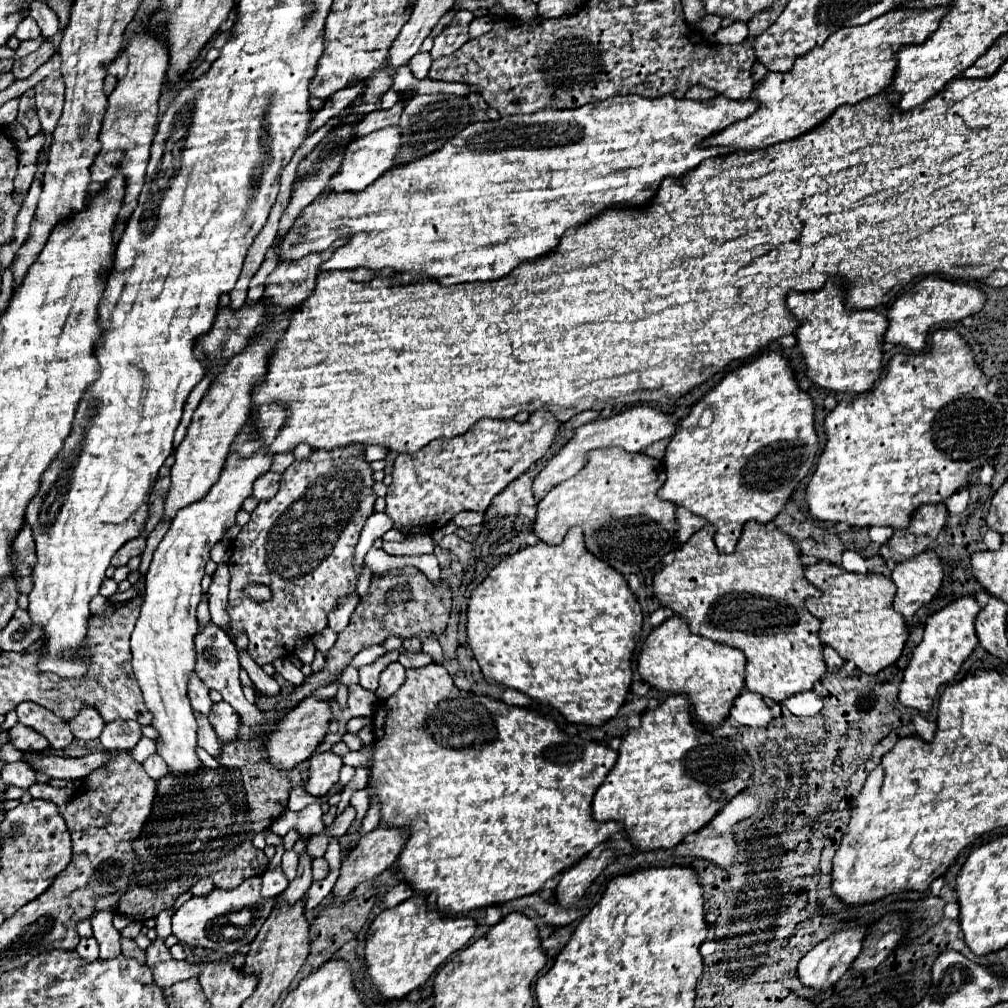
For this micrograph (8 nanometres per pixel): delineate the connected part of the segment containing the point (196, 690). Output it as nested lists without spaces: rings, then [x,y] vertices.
[[[193,673],[193,677],[189,679],[189,699],[191,699],[191,707],[193,707],[197,713],[209,715],[213,701],[209,699],[209,689],[197,679],[195,673]]]

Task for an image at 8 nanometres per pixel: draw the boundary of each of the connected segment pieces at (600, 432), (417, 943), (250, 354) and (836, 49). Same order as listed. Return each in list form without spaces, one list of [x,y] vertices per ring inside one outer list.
[[[641,405],[639,407],[631,407],[631,409],[627,409],[627,411],[623,411],[623,413],[615,415],[615,417],[599,419],[599,421],[587,423],[587,425],[581,425],[581,427],[575,429],[573,437],[569,441],[565,441],[563,447],[555,455],[551,455],[547,459],[547,463],[539,471],[539,475],[535,475],[535,479],[531,483],[533,495],[535,495],[535,499],[541,499],[543,493],[547,493],[551,487],[559,485],[561,481],[571,479],[585,465],[585,453],[591,451],[591,449],[623,447],[629,453],[637,453],[637,451],[643,451],[647,445],[659,441],[659,439],[671,437],[673,429],[675,429],[675,423],[671,423],[665,413],[655,411],[653,407],[641,407]]]
[[[413,895],[407,901],[379,913],[367,929],[365,965],[367,977],[375,993],[385,999],[401,999],[421,987],[451,953],[463,949],[475,933],[475,921],[469,917],[443,917],[427,909],[423,895]]]
[[[287,317],[269,319],[269,325],[265,325],[265,329],[257,333],[255,343],[249,345],[249,351],[241,353],[239,357],[233,357],[229,365],[219,373],[209,393],[205,393],[205,397],[201,399],[199,407],[193,413],[191,425],[187,427],[185,439],[173,453],[175,463],[171,467],[171,487],[165,497],[165,509],[161,521],[169,521],[171,517],[175,517],[175,513],[181,507],[201,501],[209,493],[209,489],[217,483],[229,453],[229,441],[233,441],[237,429],[241,429],[241,423],[247,421],[251,409],[249,405],[251,389],[253,385],[263,381],[263,375],[267,371],[269,349],[273,349],[273,341],[277,341],[281,331],[285,331],[285,325],[287,325]]]
[[[949,7],[931,9],[929,13],[917,13],[917,9],[899,9],[899,11],[885,13],[863,27],[843,27],[843,29],[835,31],[825,41],[825,45],[811,49],[803,57],[797,57],[791,71],[767,73],[761,81],[757,81],[753,87],[753,93],[751,93],[753,101],[757,101],[757,105],[759,105],[757,111],[753,115],[749,115],[747,119],[737,121],[737,123],[725,127],[723,131],[703,139],[699,145],[725,147],[729,153],[757,151],[761,147],[789,141],[789,139],[795,139],[795,137],[811,131],[817,123],[823,123],[839,105],[845,105],[845,103],[853,105],[871,95],[881,93],[885,89],[885,85],[889,85],[889,77],[893,77],[893,53],[897,53],[897,47],[901,47],[905,43],[917,43],[917,41],[923,41],[925,37],[929,37],[929,33],[933,29],[937,29],[937,21],[945,15],[945,9],[949,9]]]

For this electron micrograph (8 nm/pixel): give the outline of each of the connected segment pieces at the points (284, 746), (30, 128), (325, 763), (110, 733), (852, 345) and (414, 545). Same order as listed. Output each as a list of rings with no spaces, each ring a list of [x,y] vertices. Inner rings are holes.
[[[309,695],[307,699],[301,701],[301,705],[295,705],[289,713],[285,713],[277,723],[275,731],[267,735],[265,741],[265,751],[267,751],[267,761],[283,771],[289,771],[297,767],[301,761],[309,759],[313,755],[313,749],[323,741],[327,735],[327,723],[333,719],[331,709],[327,701],[315,699],[315,695]]]
[[[27,89],[21,97],[19,97],[19,115],[17,121],[27,129],[29,135],[37,135],[39,133],[39,119],[37,119],[37,111],[35,111],[35,89]]]
[[[331,751],[313,755],[309,767],[309,779],[305,783],[306,791],[314,797],[324,796],[331,789],[331,785],[339,781],[341,765],[343,765],[341,757],[333,755]]]
[[[111,721],[101,733],[101,743],[105,749],[127,747],[133,749],[141,737],[141,725],[137,721]]]
[[[831,279],[825,287],[811,293],[791,291],[787,295],[787,309],[799,321],[795,337],[805,363],[805,375],[825,391],[865,393],[881,373],[885,315],[875,311],[847,311],[843,307],[845,289],[839,279]]]
[[[417,535],[417,537],[405,537],[401,543],[383,543],[383,549],[389,555],[421,555],[421,553],[433,553],[433,541],[429,535]]]

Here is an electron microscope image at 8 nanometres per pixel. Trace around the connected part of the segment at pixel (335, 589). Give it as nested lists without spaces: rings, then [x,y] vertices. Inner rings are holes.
[[[353,445],[353,449],[337,449],[333,453],[313,451],[309,459],[289,465],[281,475],[277,495],[259,501],[249,523],[241,527],[237,539],[231,543],[231,557],[227,561],[231,571],[231,591],[227,603],[227,613],[231,619],[229,633],[231,637],[237,637],[239,633],[249,637],[247,653],[257,665],[291,657],[299,641],[307,641],[327,627],[327,617],[337,607],[339,599],[355,591],[361,575],[361,567],[353,565],[355,545],[375,503],[375,493],[371,491],[373,471],[369,469],[367,461],[359,459],[363,451],[363,445]],[[247,583],[267,585],[273,591],[273,599],[263,603],[247,599],[243,593]]]

